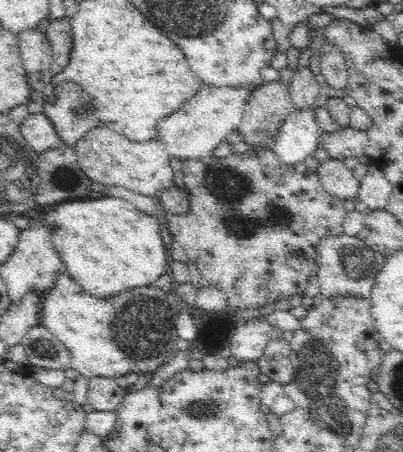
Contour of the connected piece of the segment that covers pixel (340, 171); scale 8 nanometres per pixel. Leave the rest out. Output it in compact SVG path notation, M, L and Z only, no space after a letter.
M329 158L319 162L316 174L327 193L341 200L357 199L360 178L349 170L342 161Z

